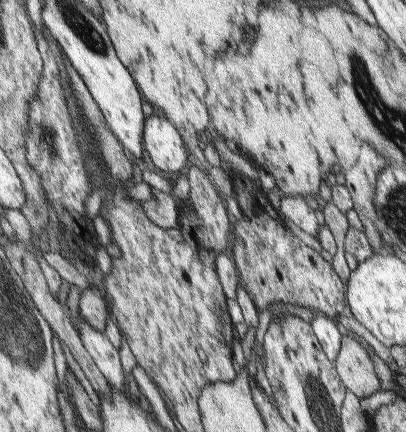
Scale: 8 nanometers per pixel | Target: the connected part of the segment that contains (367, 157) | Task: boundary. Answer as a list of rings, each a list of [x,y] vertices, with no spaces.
[[[362,142],[358,160],[354,162],[354,166],[350,170],[342,172],[344,176],[343,186],[346,187],[350,195],[353,209],[362,222],[362,231],[374,254],[384,252],[381,232],[374,224],[374,220],[376,220],[376,210],[372,206],[374,184],[376,184],[376,176],[380,174],[380,170],[388,165],[384,156],[376,154],[368,144]]]

